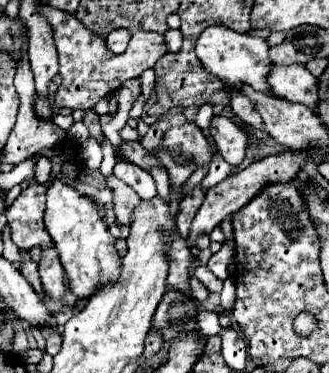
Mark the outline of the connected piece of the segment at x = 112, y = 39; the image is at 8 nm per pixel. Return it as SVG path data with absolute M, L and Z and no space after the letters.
M113 29L107 35L107 49L113 53L123 53L127 49L129 39L131 39L131 33L127 29Z

